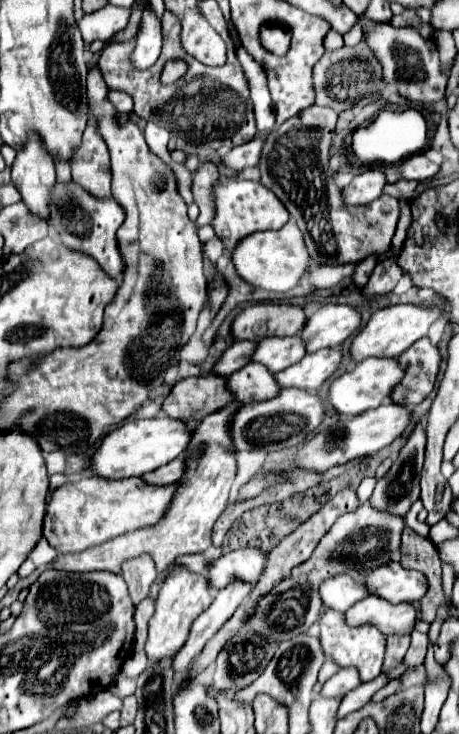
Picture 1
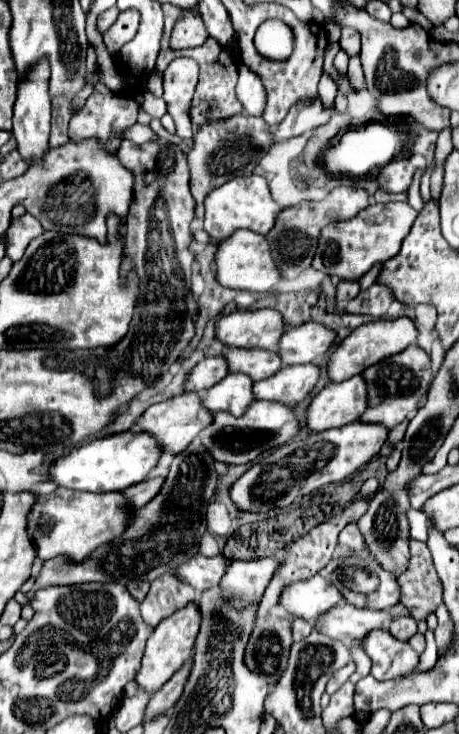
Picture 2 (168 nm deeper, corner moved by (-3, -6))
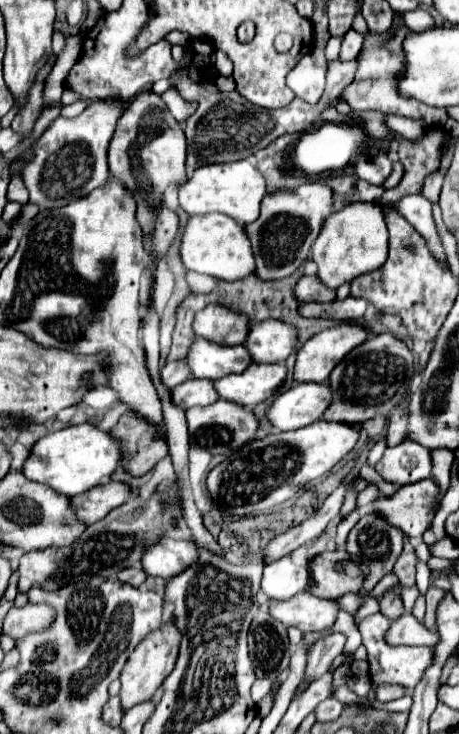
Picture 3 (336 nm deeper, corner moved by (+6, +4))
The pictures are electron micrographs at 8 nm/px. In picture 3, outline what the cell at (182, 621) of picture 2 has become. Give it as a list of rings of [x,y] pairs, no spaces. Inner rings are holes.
[[[169,620],[163,628],[159,628],[157,632],[149,634],[135,650],[133,654],[129,656],[123,672],[121,672],[121,692],[119,692],[119,698],[121,698],[121,706],[123,706],[123,712],[141,704],[141,702],[147,702],[155,696],[155,692],[161,688],[163,680],[171,674],[173,666],[175,666],[175,660],[177,660],[177,654],[179,654],[179,642],[181,642],[181,634],[179,630],[175,628],[173,620]]]

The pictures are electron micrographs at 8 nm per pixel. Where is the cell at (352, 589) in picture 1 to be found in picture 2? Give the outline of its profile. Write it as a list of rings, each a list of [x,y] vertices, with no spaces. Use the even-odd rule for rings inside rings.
[[[320,574],[284,588],[280,600],[290,616],[300,616],[308,622],[314,622],[322,612],[328,612],[340,602],[344,602],[342,592]]]

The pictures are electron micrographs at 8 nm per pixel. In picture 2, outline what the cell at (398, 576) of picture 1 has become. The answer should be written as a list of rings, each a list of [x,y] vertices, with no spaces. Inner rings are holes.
[[[380,570],[380,586],[372,594],[360,594],[354,592],[342,584],[338,584],[342,590],[346,602],[362,608],[374,608],[374,610],[388,610],[400,602],[400,588],[396,582],[396,576],[392,572]]]

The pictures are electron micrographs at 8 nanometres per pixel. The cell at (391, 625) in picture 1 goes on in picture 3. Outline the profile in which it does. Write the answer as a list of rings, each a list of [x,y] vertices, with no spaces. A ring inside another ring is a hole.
[[[301,592],[289,600],[271,600],[269,614],[285,626],[295,626],[303,634],[313,630],[325,630],[333,626],[339,606],[333,600],[317,598],[309,592]]]

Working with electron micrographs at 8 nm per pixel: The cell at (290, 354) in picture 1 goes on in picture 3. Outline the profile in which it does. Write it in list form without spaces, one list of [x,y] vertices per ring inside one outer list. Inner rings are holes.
[[[195,338],[189,346],[187,364],[195,378],[217,380],[243,372],[251,364],[251,356],[243,344],[221,346],[205,338]]]

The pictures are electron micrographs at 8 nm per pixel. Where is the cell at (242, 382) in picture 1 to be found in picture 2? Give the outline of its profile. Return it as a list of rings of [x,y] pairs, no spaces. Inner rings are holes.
[[[230,374],[202,394],[202,404],[210,412],[228,410],[234,416],[242,416],[242,412],[246,412],[246,408],[254,402],[252,386],[254,386],[254,380],[250,380],[248,376]]]

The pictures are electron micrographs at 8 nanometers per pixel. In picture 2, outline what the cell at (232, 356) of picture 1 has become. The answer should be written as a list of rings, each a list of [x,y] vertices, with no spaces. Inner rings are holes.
[[[222,356],[216,358],[206,358],[200,364],[196,364],[192,368],[192,372],[186,378],[186,390],[192,392],[204,392],[206,388],[212,388],[214,384],[218,384],[218,380],[222,380],[226,376],[226,360],[222,360]]]

